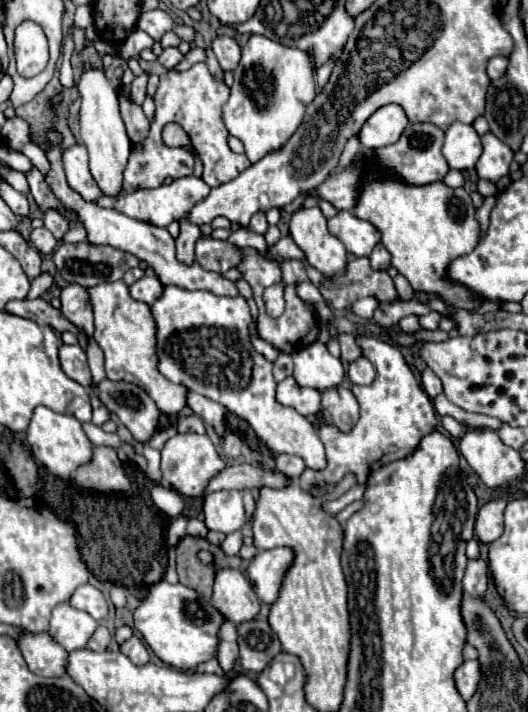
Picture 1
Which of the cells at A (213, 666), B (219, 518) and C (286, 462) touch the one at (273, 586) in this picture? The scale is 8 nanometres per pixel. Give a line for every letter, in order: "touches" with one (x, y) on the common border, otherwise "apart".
A: apart
B: apart
C: apart

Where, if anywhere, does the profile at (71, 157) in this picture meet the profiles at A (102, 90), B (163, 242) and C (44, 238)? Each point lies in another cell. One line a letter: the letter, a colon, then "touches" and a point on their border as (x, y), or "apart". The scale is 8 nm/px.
A: touches (89, 169)
B: touches (71, 186)
C: apart

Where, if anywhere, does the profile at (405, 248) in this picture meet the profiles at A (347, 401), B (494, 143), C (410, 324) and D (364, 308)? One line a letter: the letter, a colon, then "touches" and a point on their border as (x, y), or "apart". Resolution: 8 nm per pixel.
A: apart
B: apart
C: apart
D: apart

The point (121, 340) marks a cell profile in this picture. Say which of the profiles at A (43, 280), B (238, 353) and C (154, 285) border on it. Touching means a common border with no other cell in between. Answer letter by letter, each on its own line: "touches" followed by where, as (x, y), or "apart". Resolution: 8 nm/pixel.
A: apart
B: touches (156, 353)
C: touches (135, 299)

